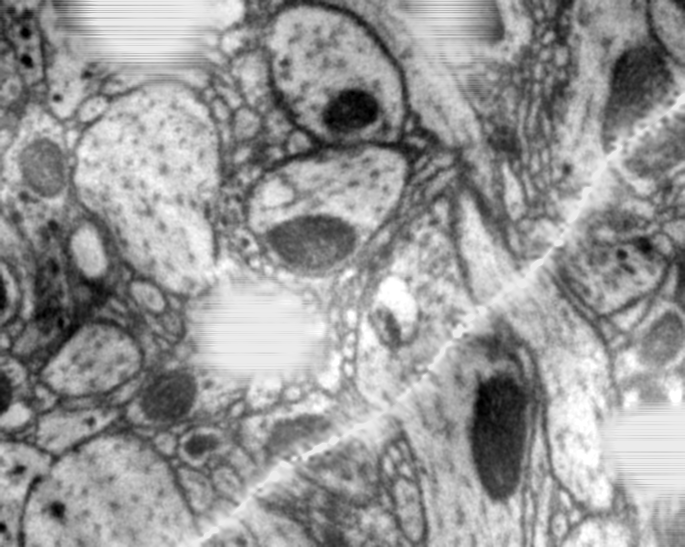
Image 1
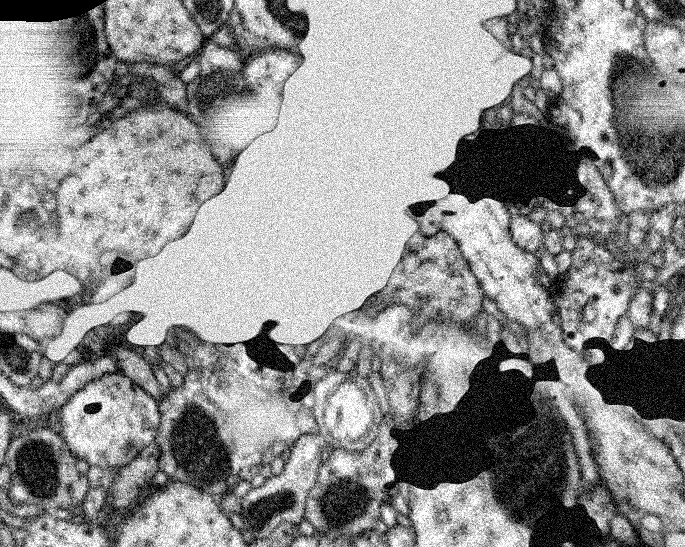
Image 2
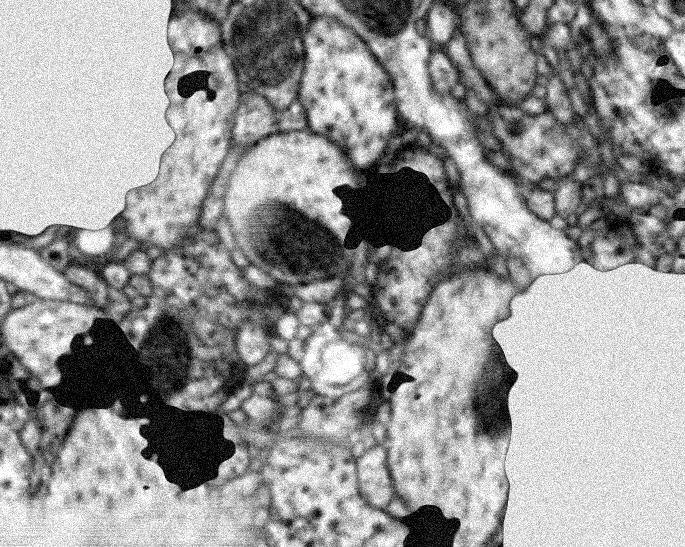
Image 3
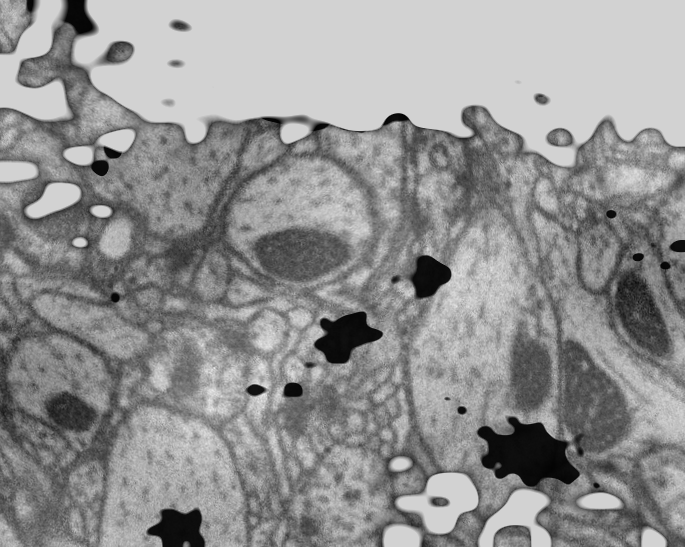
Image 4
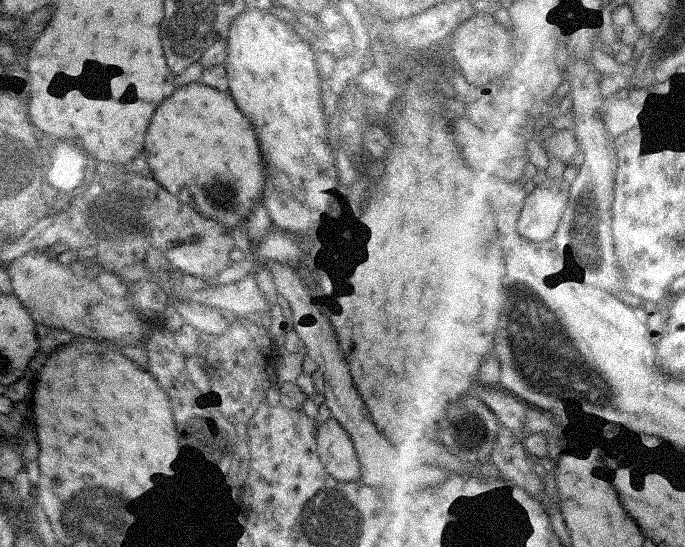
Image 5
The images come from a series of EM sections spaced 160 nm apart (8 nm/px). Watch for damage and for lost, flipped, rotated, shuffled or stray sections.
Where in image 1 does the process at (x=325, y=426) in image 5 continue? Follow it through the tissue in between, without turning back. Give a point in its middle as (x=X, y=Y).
(x=409, y=513)

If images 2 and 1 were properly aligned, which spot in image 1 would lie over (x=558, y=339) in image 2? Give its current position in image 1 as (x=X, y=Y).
(x=579, y=299)

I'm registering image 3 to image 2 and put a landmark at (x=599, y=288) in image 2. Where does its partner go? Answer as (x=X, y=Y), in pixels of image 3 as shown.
(x=619, y=251)

